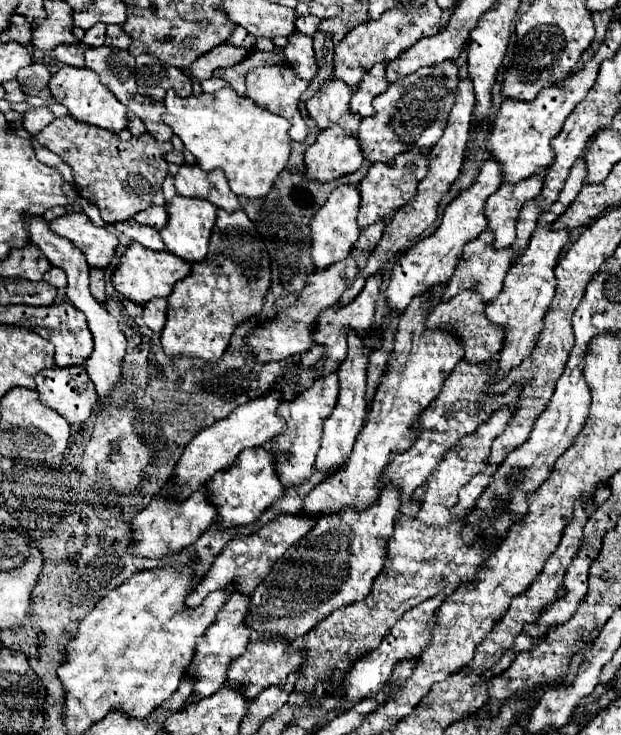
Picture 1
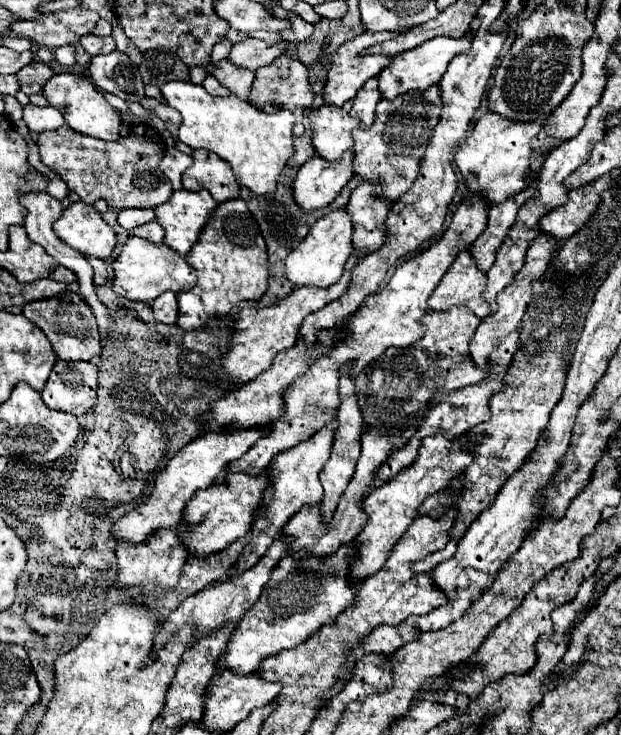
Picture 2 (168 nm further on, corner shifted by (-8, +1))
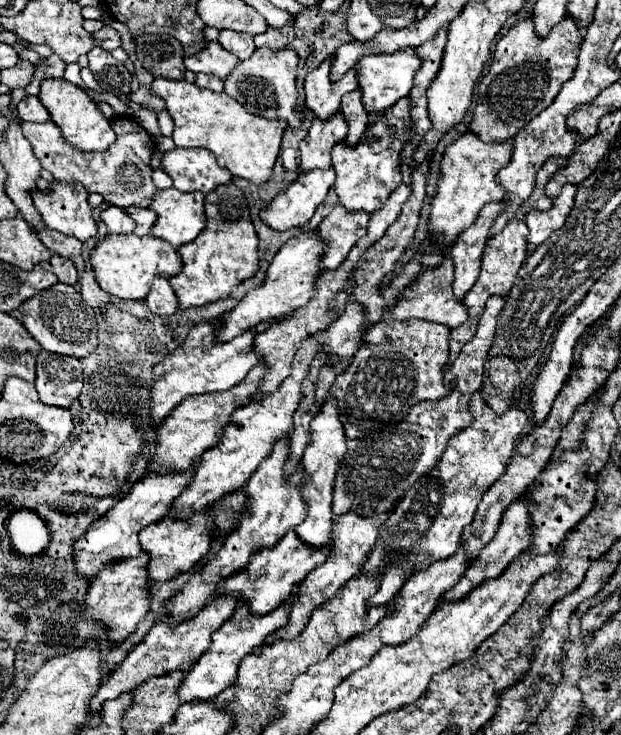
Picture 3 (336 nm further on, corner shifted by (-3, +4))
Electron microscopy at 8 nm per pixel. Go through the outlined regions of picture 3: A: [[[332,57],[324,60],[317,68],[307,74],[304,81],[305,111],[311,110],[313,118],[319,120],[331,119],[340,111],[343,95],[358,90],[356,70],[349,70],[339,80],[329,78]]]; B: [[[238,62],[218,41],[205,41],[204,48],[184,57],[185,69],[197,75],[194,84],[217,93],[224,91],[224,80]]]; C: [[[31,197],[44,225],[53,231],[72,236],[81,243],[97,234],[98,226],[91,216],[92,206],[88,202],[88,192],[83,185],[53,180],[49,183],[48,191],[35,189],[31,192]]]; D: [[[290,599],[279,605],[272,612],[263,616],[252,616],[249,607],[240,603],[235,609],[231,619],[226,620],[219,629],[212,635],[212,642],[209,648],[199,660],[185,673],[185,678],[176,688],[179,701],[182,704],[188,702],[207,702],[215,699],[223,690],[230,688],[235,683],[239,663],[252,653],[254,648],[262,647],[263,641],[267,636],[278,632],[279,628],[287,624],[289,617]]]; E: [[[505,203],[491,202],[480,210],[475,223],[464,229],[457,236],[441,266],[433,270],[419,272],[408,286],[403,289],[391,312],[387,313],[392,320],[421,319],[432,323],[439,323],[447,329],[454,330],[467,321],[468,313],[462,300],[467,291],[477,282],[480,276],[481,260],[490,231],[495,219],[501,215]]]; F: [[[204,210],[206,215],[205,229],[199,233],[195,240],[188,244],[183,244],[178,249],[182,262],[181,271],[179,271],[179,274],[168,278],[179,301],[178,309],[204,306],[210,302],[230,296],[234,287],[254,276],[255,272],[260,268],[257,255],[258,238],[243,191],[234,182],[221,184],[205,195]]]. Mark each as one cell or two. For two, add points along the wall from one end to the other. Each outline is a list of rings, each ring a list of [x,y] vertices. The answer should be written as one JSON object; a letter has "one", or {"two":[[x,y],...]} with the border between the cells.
{"A":"one","B":{"two":[[196,74],[199,72],[208,73],[219,77],[223,81]]},"C":"one","D":"one","E":{"two":[[449,255],[453,267],[451,290],[454,297],[461,302]]},"F":"one"}

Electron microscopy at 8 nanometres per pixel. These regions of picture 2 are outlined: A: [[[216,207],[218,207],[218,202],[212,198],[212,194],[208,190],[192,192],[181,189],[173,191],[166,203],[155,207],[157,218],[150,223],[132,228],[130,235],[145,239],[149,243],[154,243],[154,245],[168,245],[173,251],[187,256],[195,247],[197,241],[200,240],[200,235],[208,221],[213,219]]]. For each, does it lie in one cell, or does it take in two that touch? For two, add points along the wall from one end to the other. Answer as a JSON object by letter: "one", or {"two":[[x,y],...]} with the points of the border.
{"A":{"two":[[155,219],[164,231],[164,243]]}}

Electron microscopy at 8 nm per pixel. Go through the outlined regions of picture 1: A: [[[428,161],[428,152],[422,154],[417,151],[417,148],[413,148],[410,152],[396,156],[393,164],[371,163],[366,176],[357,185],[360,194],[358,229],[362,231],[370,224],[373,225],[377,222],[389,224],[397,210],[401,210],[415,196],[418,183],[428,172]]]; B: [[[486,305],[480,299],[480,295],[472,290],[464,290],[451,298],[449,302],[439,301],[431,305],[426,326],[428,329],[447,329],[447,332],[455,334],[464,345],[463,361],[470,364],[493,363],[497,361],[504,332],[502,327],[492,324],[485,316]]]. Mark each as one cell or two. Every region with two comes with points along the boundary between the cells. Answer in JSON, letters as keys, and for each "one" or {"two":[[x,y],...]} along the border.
{"A":"one","B":"one"}

